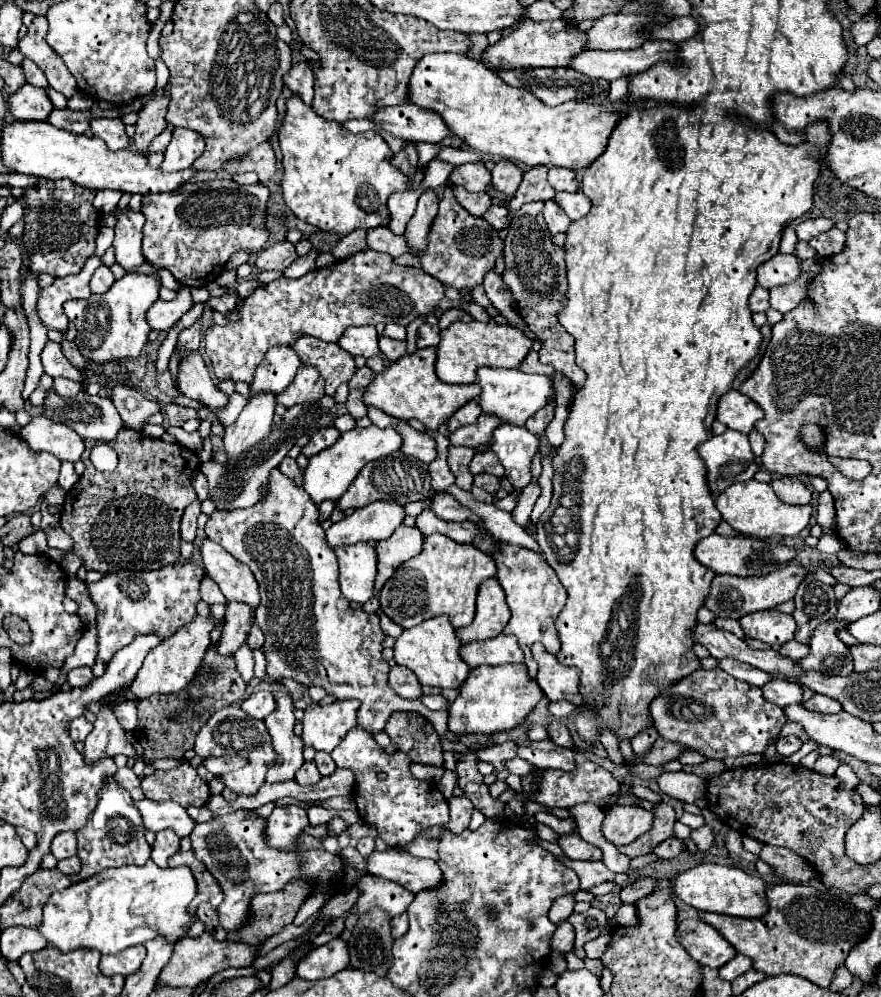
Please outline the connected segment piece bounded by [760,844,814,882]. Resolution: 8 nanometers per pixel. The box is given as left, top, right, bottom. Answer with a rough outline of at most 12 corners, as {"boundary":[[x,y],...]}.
{"boundary":[[764,844],[760,860],[794,882],[814,878],[812,866],[788,848]]}

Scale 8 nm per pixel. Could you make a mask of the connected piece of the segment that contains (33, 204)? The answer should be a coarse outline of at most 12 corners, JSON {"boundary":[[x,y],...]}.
{"boundary":[[38,178],[24,188],[32,274],[80,272],[96,248],[96,190]]}

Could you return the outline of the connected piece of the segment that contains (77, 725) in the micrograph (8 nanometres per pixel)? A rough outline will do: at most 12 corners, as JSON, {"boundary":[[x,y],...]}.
{"boundary":[[84,716],[70,722],[70,738],[84,740],[92,730]]}

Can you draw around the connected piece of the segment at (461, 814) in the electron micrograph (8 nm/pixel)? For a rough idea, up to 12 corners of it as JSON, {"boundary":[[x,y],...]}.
{"boundary":[[464,796],[450,798],[450,824],[454,832],[470,824],[472,802]]}

